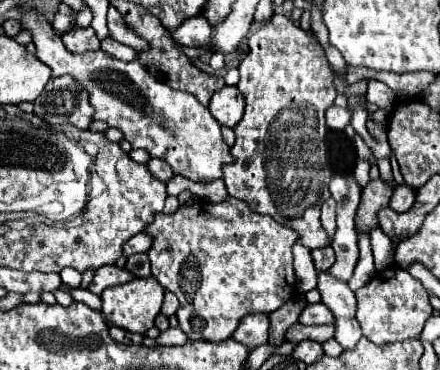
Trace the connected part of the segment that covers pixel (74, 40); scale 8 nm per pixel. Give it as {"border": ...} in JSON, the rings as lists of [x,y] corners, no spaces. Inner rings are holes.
{"border":[[[73,28],[67,34],[63,34],[63,44],[73,54],[83,54],[89,50],[99,50],[99,38],[95,36],[95,30],[89,28]]]}

